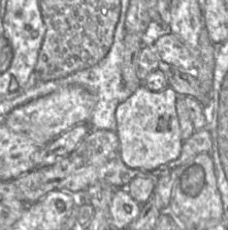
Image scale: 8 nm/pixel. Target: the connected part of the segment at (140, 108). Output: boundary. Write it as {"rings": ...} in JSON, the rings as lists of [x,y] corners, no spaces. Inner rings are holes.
{"rings":[[[140,85],[115,111],[117,130],[120,142],[121,157],[124,163],[133,169],[151,170],[179,157],[182,149],[182,139],[179,120],[176,111],[178,94],[167,87],[162,91],[151,91]]]}

